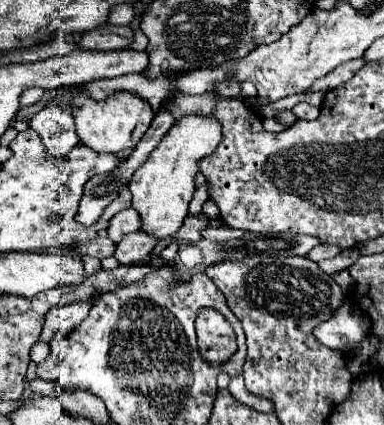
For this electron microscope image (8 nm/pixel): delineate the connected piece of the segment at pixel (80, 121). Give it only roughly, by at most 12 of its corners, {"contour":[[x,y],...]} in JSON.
{"contour":[[127,91],[75,99],[81,143],[99,153],[135,147],[155,117]]}

